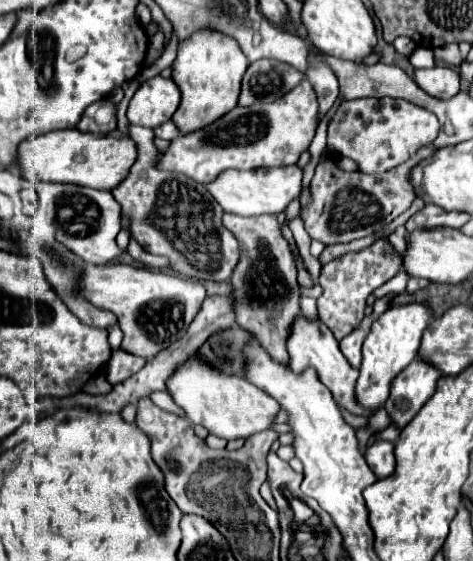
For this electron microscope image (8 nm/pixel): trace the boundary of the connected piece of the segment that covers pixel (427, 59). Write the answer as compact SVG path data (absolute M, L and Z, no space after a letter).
M416 49L410 57L410 63L416 67L416 69L426 69L426 67L434 67L434 53L432 49Z

